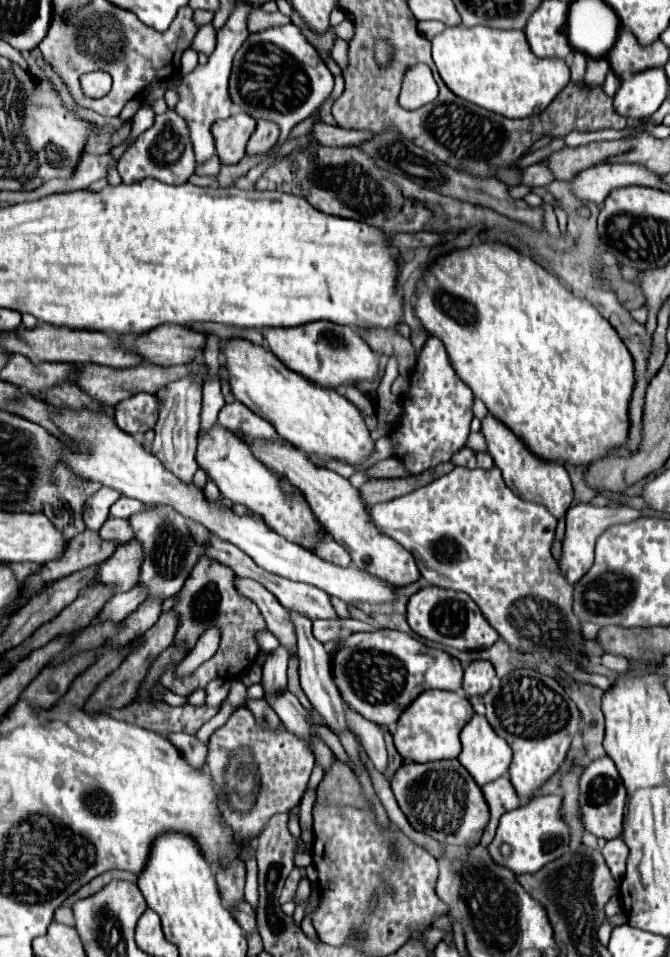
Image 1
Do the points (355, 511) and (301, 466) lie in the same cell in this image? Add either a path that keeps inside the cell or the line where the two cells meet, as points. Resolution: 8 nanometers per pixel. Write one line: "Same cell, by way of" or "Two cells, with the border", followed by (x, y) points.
Same cell, by way of (341, 491), (324, 489)

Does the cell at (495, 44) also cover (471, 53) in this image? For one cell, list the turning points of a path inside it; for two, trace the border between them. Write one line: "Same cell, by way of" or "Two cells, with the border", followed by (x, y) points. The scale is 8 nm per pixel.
Same cell, by way of (483, 46)

